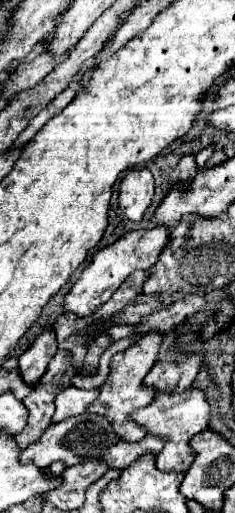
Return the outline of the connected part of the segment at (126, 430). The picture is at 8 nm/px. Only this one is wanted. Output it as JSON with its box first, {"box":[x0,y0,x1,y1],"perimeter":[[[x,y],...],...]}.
{"box":[89,332,163,440],"perimeter":[[[149,332],[145,334],[143,340],[139,340],[135,346],[119,352],[113,356],[111,360],[111,372],[109,378],[105,380],[105,384],[99,388],[99,396],[97,400],[89,406],[89,412],[107,416],[109,420],[113,420],[113,430],[123,438],[123,440],[141,440],[147,436],[147,430],[137,424],[131,414],[133,410],[149,404],[155,396],[155,388],[145,386],[143,378],[147,376],[147,372],[153,368],[153,364],[157,362],[157,356],[161,352],[161,342],[163,342],[163,334],[161,332]]]}

